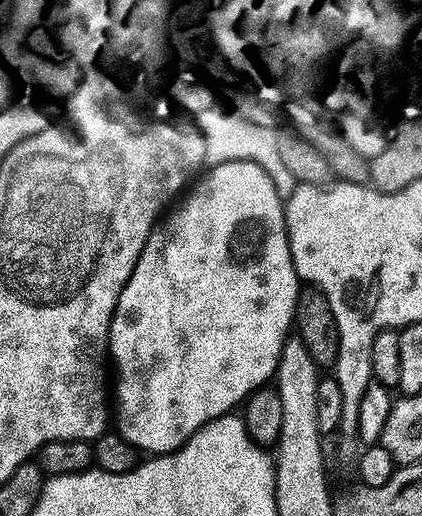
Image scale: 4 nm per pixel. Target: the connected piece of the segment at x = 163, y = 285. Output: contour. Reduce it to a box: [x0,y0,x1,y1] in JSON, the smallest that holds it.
[107,161,299,455]

